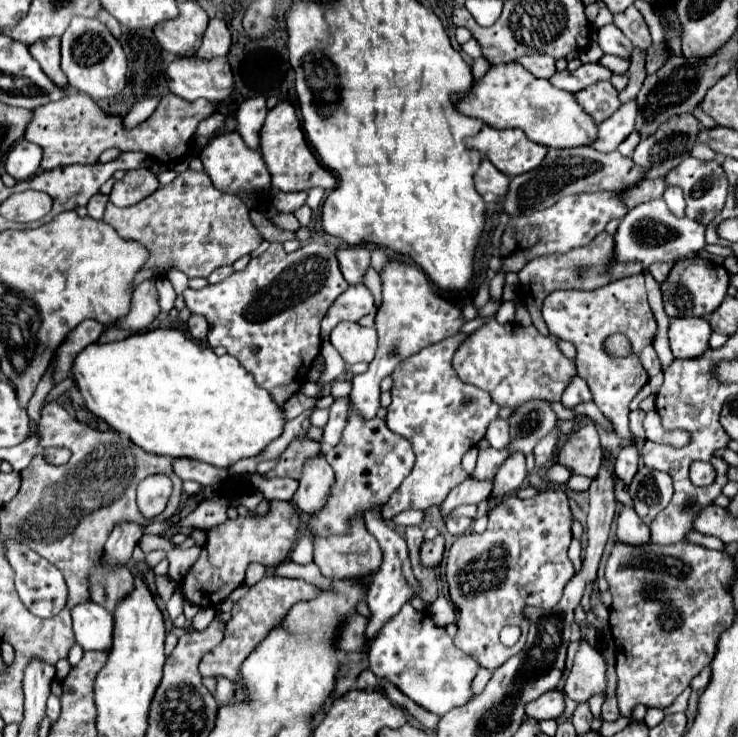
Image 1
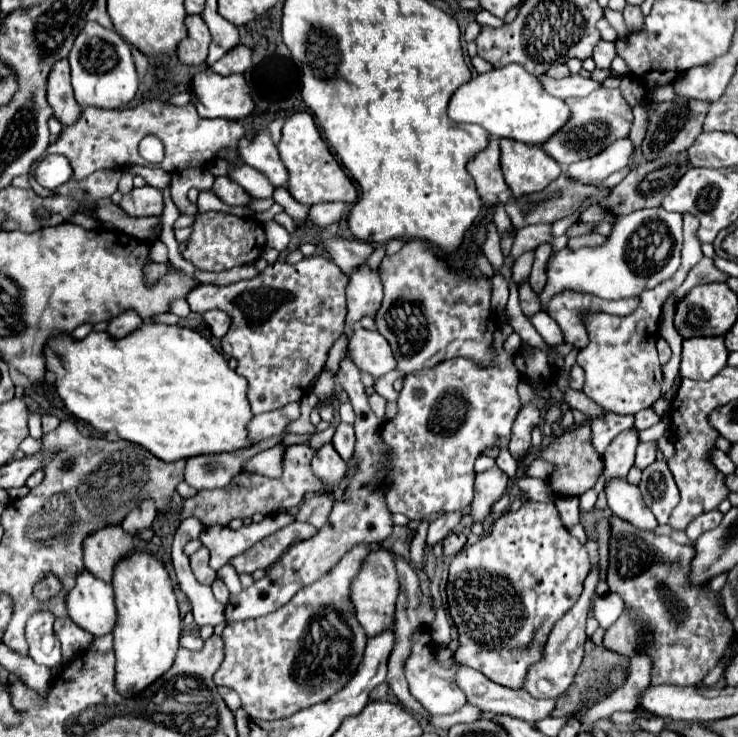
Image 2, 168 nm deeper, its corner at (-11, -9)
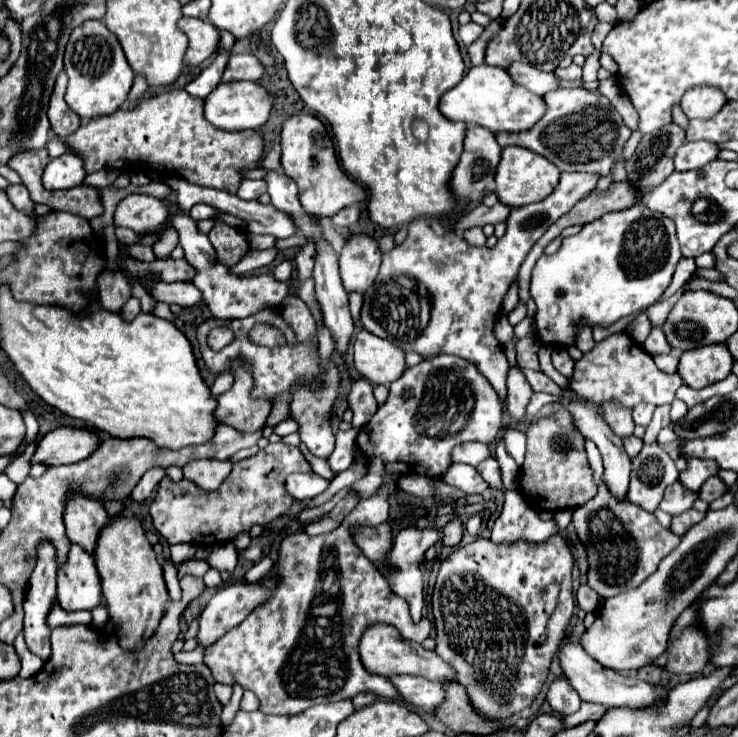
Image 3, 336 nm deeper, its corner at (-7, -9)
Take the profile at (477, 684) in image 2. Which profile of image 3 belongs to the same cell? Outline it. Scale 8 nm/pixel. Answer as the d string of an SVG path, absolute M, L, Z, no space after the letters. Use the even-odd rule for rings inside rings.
M375 622L363 632L363 638L359 644L359 654L361 654L361 662L363 662L363 666L367 666L367 670L371 670L373 674L387 676L387 678L391 678L395 674L417 674L417 676L423 676L423 678L435 680L435 682L455 682L457 680L455 670L447 662L443 662L435 654L435 650L427 650L419 642L405 640L395 626L389 626L385 622Z

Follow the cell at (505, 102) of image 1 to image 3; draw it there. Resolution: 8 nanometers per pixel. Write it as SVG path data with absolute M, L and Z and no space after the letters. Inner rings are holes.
M481 64L481 66L473 66L455 88L443 94L439 102L439 110L453 122L477 124L497 134L497 132L529 130L543 118L547 106L541 96L531 94L523 86L515 84L507 70Z

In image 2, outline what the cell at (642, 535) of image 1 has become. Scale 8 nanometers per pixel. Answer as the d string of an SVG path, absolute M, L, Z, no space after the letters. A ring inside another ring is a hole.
M611 478L611 482L605 486L605 494L607 494L609 510L615 516L643 530L657 528L655 516L651 516L651 510L647 510L639 494L639 488L635 484L629 484L627 478Z

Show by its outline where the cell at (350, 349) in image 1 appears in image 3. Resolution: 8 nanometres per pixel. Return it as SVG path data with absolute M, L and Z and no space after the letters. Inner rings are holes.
M361 330L355 334L355 368L375 384L391 384L405 370L405 354L391 342Z

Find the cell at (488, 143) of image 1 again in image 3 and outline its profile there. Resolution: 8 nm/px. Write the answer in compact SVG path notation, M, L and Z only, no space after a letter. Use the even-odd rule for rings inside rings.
M507 146L501 152L501 162L497 166L497 196L507 206L525 206L531 202L539 202L551 194L551 190L559 182L559 168L553 166L547 158L521 148L521 146Z

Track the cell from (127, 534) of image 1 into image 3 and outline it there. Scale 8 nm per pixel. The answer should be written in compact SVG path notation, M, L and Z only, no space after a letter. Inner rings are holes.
M149 470L143 478L141 478L141 482L135 486L135 490L133 490L133 500L135 502L145 502L149 496L151 496L151 492L155 490L155 486L161 482L161 478L165 476L165 470Z

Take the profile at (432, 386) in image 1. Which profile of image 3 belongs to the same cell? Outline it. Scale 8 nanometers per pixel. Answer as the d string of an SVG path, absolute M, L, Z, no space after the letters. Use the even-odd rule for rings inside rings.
M447 354L423 360L391 382L387 402L379 406L375 416L357 434L357 448L365 456L369 472L337 492L330 501L317 508L303 510L294 519L304 523L317 520L329 514L335 504L347 496L347 492L365 500L377 494L387 482L399 482L405 474L443 478L453 464L451 452L457 444L471 440L489 444L501 430L505 430L505 426L503 404L495 388L475 370L475 366Z

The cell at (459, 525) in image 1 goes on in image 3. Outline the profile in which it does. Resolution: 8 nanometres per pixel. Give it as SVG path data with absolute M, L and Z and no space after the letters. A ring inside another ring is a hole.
M451 464L451 470L447 472L447 478L443 478L443 482L459 488L465 494L483 494L489 488L483 476L467 464Z

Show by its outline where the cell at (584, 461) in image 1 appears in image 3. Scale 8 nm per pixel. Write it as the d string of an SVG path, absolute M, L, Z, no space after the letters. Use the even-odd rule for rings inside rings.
M565 408L551 418L537 420L527 430L527 454L519 470L519 492L535 512L583 506L597 494L583 444L585 438Z

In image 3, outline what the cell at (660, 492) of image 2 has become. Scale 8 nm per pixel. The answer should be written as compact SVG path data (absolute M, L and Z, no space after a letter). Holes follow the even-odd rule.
M659 444L643 446L631 464L629 500L647 512L655 512L663 500L665 488L679 478L679 470Z

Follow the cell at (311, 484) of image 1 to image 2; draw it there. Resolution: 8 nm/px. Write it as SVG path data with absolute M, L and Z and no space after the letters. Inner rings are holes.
M323 444L317 452L315 458L311 462L311 468L315 472L315 476L319 476L325 484L325 490L329 492L335 484L339 484L339 480L345 474L347 464L339 458L339 454L335 454L335 448L329 444Z

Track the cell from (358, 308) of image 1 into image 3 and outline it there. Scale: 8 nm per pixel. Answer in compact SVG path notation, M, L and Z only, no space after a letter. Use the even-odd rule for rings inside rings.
M353 236L339 254L339 274L347 292L365 294L379 272L381 252L371 236Z

